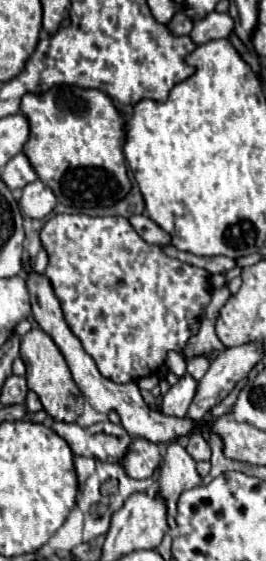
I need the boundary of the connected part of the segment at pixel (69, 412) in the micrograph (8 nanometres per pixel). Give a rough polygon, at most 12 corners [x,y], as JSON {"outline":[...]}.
{"outline":[[21,339],[27,387],[63,423],[83,411],[83,393],[53,339]]}

